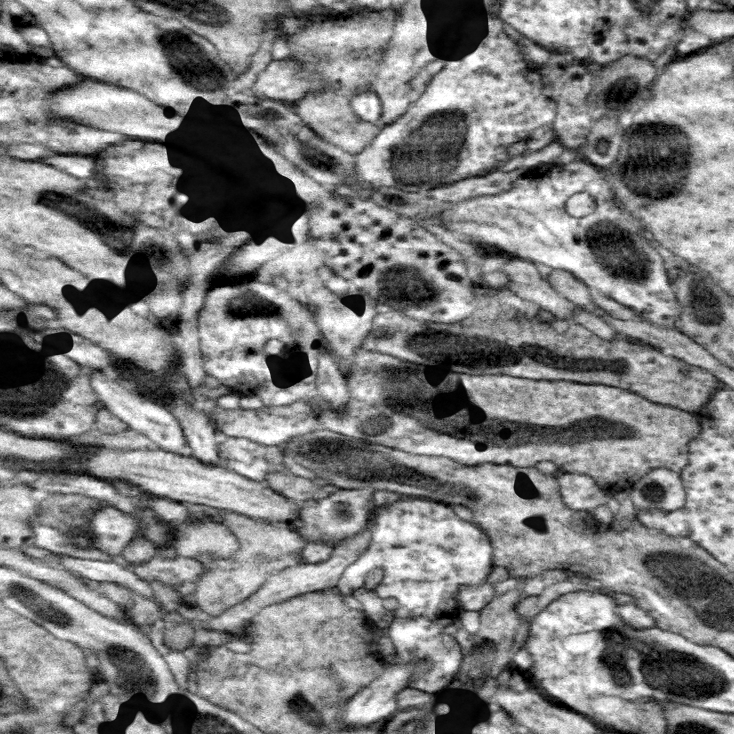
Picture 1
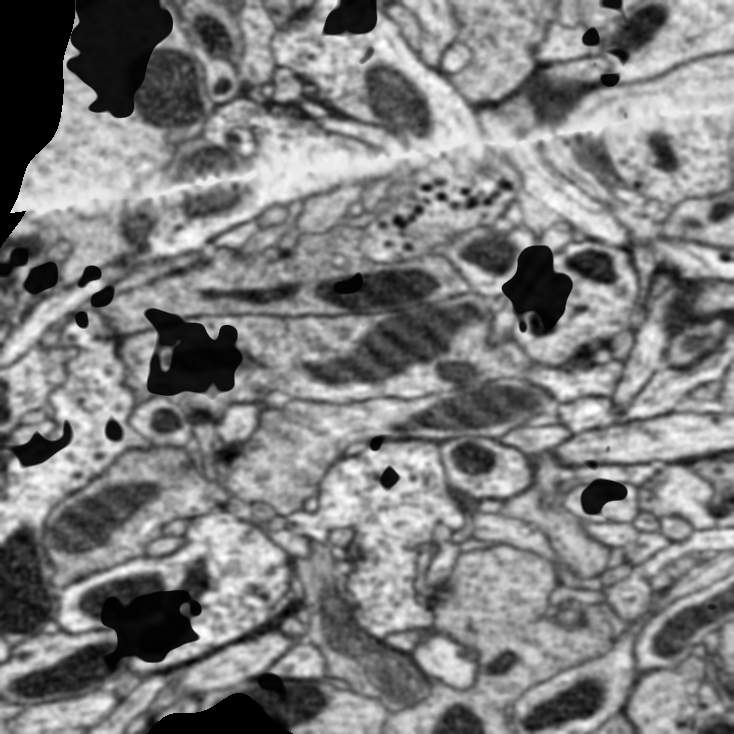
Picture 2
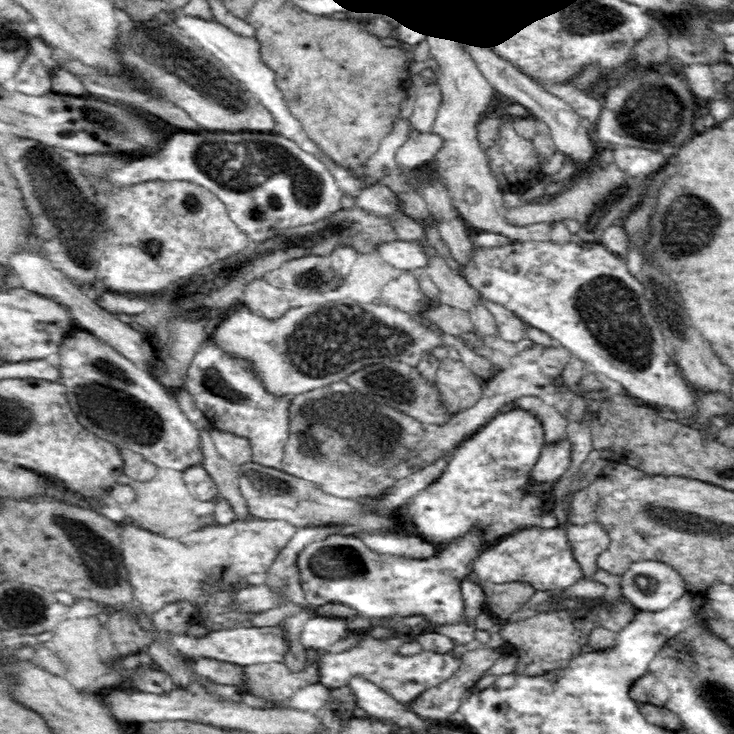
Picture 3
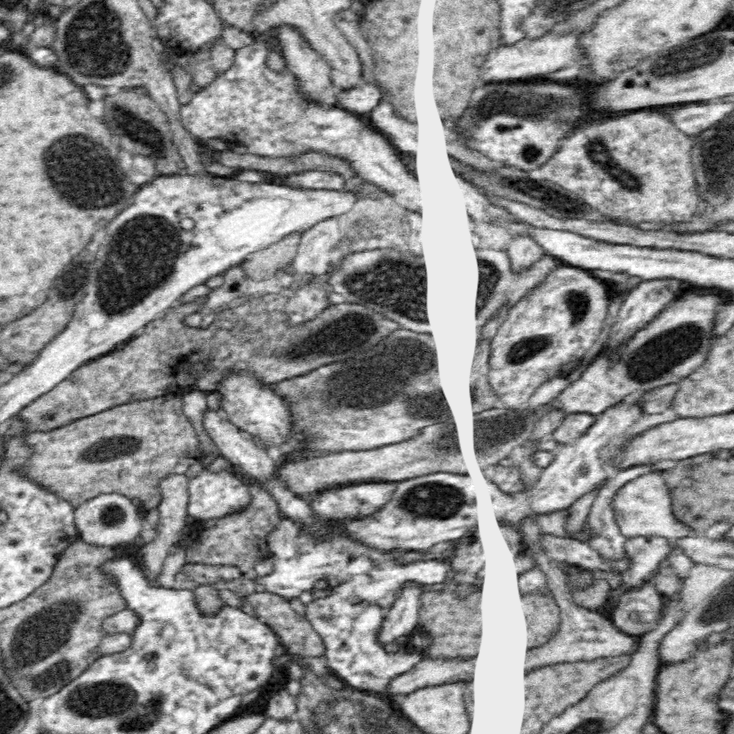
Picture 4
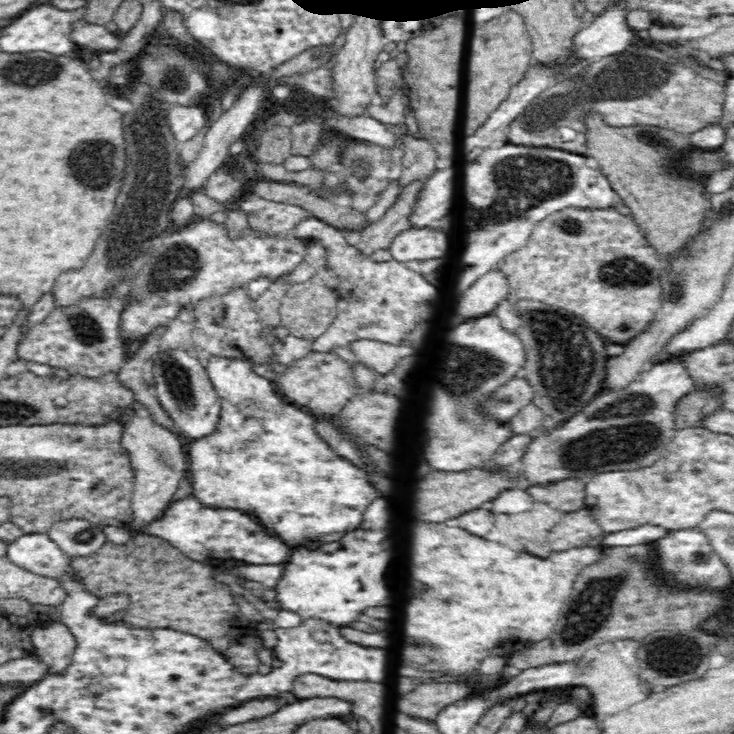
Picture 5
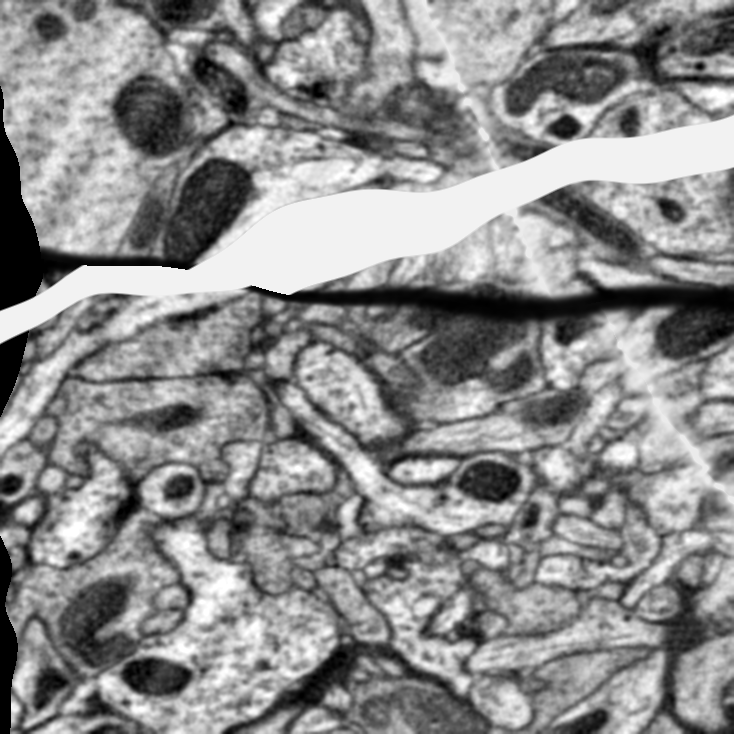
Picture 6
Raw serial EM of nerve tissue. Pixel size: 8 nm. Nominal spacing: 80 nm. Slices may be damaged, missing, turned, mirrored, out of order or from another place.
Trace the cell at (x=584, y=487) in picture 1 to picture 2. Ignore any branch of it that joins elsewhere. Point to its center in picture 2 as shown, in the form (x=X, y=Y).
(x=241, y=421)

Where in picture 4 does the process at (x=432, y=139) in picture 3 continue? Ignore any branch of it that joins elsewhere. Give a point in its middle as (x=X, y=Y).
(x=366, y=97)

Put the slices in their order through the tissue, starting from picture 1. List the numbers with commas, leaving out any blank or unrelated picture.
1, 2, 4, 6, 3, 5

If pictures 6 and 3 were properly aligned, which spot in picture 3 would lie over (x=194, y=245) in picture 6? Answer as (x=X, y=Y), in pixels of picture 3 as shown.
(x=629, y=356)

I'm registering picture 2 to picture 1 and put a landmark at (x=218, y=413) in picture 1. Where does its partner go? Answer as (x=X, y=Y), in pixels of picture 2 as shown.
(x=605, y=373)

